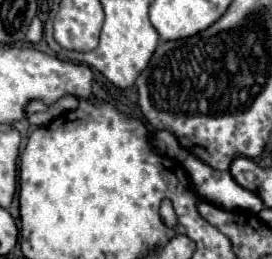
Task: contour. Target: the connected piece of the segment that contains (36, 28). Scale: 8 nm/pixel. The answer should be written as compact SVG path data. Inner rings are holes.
M35 16L35 18L33 18L33 22L29 24L27 40L29 40L31 44L35 44L35 42L39 42L39 40L41 40L41 34L43 34L43 24L41 24L41 20Z

